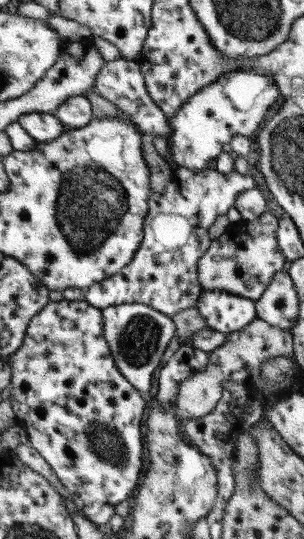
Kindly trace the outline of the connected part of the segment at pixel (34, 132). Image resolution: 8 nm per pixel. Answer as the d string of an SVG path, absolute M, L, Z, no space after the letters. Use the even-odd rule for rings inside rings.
M37 112L20 117L20 125L37 141L48 142L62 137L67 127L54 114Z

